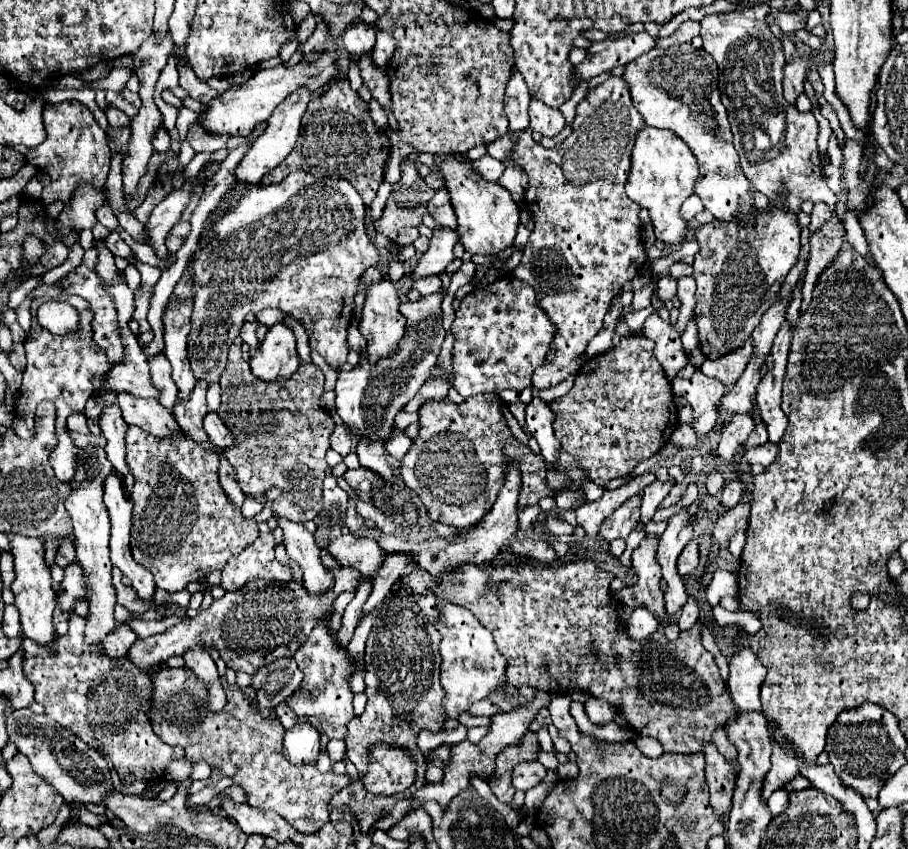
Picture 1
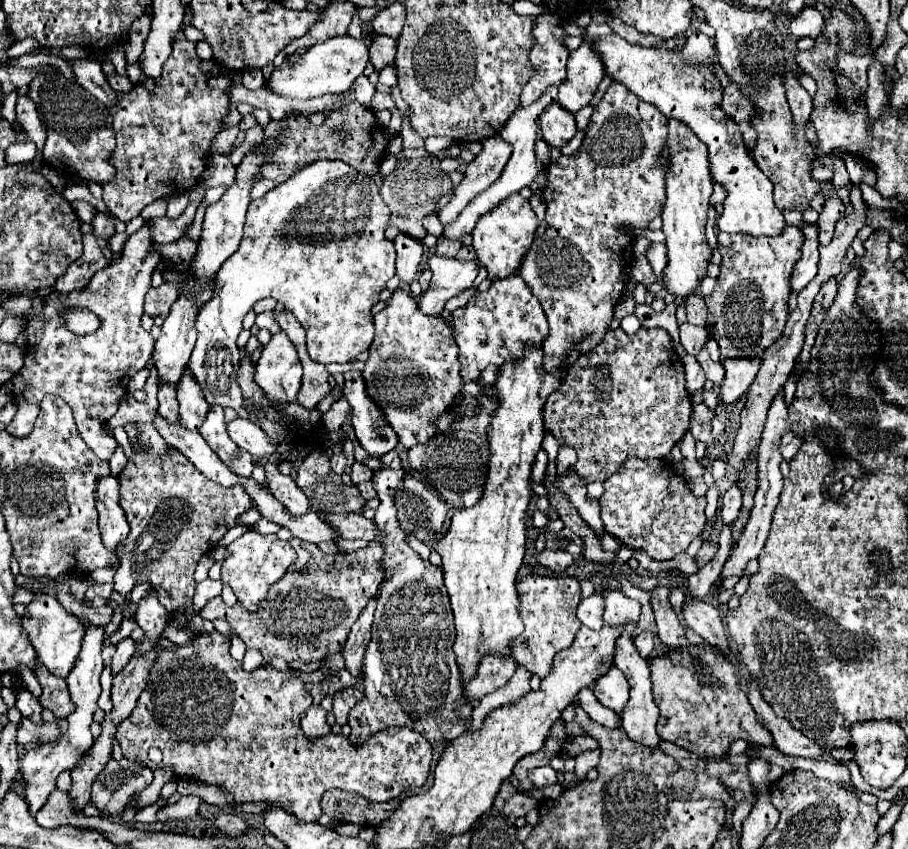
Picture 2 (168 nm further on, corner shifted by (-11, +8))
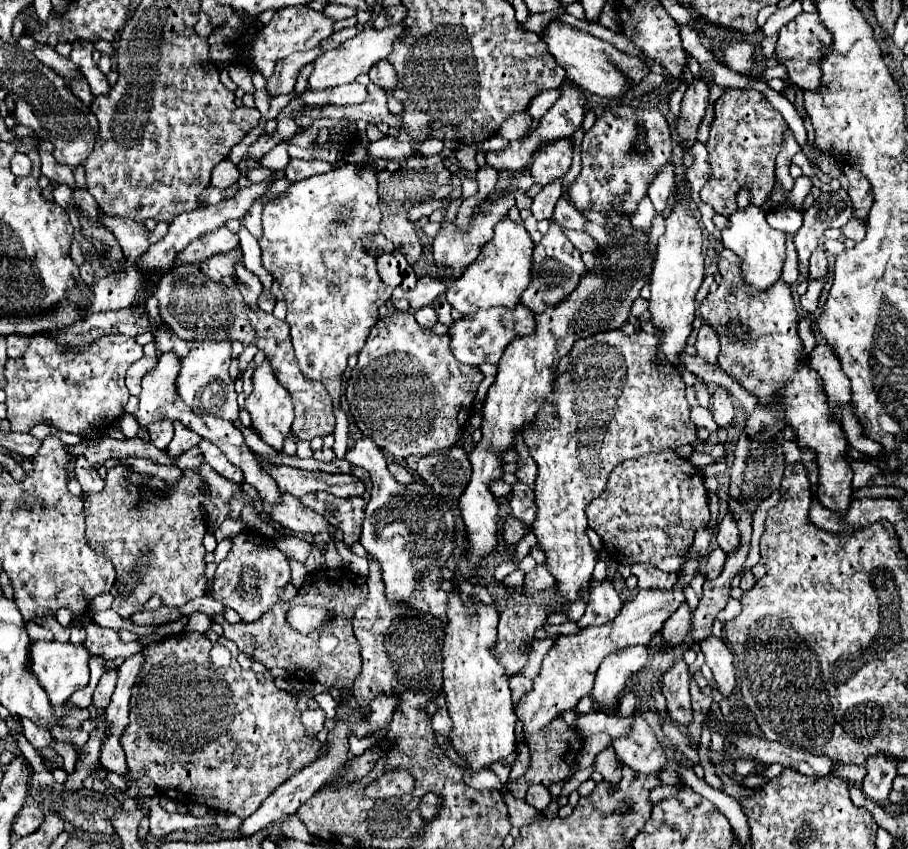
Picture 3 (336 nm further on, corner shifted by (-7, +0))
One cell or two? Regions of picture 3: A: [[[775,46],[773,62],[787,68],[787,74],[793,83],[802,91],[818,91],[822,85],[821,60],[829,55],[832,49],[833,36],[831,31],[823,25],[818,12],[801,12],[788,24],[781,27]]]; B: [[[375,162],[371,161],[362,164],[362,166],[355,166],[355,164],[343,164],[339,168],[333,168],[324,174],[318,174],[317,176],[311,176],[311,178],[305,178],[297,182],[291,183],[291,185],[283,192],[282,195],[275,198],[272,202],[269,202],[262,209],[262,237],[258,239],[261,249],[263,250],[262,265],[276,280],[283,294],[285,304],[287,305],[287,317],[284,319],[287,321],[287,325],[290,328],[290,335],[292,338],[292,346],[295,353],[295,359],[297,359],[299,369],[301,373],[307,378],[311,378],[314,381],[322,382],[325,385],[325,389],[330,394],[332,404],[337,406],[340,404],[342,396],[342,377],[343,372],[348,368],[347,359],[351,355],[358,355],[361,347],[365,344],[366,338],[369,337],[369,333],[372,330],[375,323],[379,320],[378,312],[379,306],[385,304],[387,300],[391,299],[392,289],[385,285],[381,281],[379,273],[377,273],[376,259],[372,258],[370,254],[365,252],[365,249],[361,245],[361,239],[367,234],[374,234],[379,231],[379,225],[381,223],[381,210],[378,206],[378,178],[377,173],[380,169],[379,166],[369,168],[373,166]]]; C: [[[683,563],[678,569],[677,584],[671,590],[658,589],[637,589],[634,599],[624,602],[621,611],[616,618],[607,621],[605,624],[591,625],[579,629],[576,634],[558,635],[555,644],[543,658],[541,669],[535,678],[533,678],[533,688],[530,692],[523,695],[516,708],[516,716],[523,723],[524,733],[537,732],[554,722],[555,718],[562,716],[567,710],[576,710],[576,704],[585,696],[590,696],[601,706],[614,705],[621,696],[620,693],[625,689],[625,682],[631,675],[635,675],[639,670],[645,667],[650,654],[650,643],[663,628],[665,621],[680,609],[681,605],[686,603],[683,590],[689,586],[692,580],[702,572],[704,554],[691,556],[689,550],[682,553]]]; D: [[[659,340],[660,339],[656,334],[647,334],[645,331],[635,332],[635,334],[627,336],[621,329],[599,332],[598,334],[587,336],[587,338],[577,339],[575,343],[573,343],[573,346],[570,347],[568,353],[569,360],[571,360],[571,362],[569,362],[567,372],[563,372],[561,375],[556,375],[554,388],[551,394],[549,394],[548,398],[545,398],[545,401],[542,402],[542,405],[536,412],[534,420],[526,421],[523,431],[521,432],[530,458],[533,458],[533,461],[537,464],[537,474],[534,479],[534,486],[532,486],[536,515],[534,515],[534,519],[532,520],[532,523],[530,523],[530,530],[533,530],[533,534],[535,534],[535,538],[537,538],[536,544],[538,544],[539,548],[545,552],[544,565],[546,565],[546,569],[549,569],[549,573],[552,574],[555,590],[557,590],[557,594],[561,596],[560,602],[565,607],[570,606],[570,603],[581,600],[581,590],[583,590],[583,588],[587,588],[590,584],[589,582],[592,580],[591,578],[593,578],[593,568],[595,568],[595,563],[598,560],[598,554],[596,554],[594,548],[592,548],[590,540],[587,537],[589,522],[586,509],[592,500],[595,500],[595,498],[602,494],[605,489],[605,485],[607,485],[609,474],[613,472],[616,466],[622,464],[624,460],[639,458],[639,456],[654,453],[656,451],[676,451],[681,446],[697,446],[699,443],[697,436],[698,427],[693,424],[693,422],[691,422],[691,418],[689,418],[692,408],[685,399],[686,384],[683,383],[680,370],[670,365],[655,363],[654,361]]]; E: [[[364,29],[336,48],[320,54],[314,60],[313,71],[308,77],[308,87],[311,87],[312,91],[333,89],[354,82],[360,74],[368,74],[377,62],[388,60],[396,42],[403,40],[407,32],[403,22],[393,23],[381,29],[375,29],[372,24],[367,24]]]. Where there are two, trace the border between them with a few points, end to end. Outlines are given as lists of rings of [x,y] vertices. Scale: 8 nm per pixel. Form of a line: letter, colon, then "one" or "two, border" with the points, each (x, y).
A: one
B: one
C: two, border (649, 648), (644, 645), (633, 644), (609, 653), (596, 669), (590, 695)
D: one
E: one

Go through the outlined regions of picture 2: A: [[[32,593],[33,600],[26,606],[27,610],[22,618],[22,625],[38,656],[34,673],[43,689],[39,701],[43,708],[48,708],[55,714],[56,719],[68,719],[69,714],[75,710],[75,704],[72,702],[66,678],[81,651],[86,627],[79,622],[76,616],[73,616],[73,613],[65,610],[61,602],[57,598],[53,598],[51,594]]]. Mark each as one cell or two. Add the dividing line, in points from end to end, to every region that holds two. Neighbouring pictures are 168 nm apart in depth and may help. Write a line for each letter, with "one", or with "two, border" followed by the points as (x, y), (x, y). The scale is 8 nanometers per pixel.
A: two, border (38, 661), (53, 673), (65, 678)

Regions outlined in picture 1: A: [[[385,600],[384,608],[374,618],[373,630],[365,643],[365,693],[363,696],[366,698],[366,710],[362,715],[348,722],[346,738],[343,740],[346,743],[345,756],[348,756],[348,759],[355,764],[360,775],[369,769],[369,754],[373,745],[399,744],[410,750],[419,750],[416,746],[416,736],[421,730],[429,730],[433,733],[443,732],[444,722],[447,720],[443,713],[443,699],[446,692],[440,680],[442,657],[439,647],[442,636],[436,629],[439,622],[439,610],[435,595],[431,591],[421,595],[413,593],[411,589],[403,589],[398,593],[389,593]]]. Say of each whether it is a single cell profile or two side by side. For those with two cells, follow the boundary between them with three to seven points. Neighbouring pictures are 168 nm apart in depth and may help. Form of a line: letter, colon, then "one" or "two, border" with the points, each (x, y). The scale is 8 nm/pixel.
A: one

